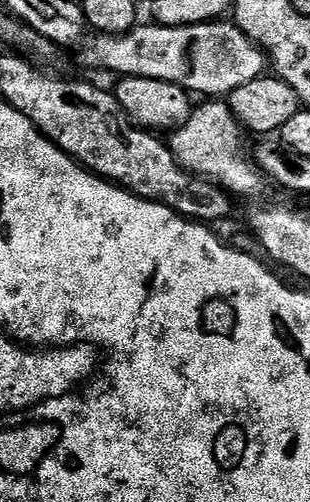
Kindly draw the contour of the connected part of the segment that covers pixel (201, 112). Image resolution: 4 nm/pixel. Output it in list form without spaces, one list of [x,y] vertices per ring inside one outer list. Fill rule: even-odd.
[[[208,99],[203,103],[205,105],[197,104],[193,108],[190,119],[186,119],[182,127],[171,130],[170,148],[176,156],[176,162],[189,173],[215,181],[233,198],[254,196],[263,185],[266,185],[266,181],[259,168],[250,160],[249,154],[248,157],[244,154],[244,126],[228,110],[223,100]]]

